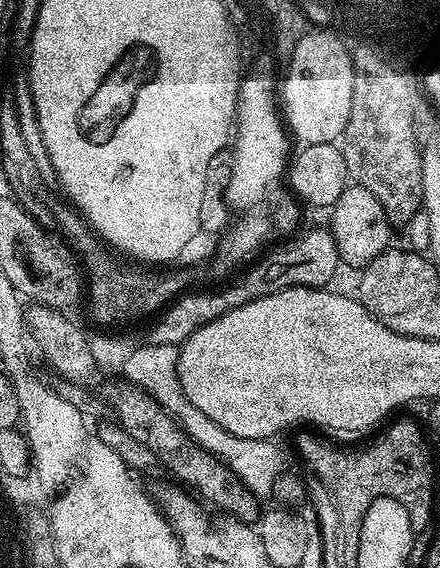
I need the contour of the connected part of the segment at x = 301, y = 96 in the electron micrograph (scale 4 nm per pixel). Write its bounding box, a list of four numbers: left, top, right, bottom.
[280,30,353,145]

